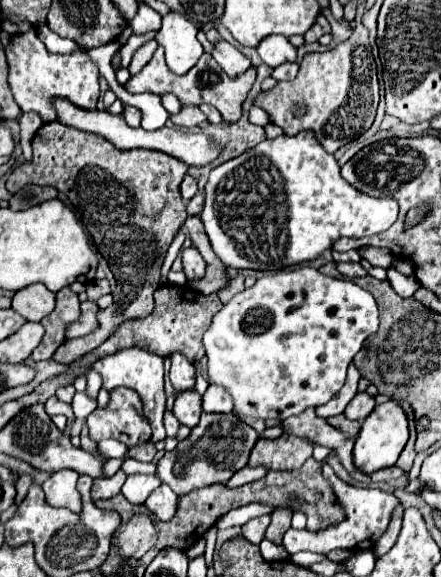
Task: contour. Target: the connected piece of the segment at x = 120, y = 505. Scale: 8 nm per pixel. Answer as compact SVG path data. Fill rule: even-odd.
M117 495L115 499L107 499L107 501L97 501L95 503L99 509L111 509L111 511L117 511L121 515L121 519L129 519L133 517L135 513L149 513L145 505L133 505L129 503L123 495Z

